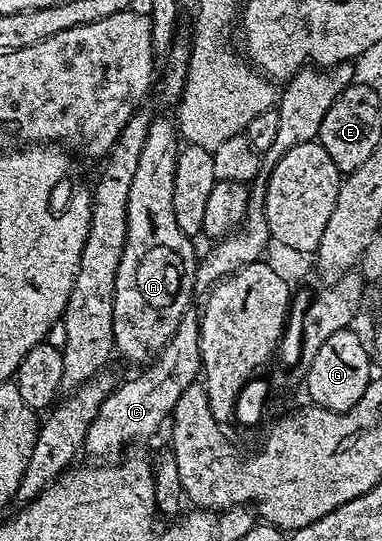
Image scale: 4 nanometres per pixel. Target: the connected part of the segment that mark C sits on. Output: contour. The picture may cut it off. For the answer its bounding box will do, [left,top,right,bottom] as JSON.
[84,311,202,459]

